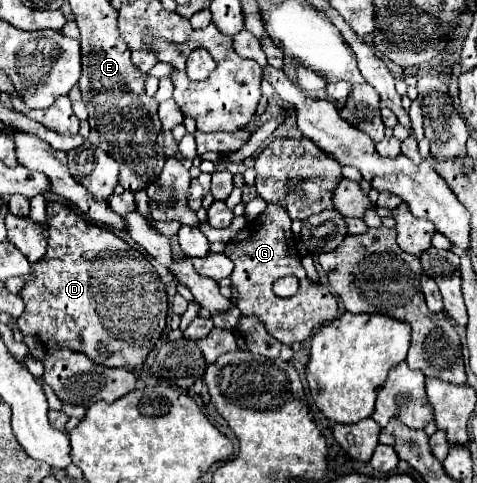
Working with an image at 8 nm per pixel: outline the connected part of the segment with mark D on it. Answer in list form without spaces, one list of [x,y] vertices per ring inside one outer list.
[[[47,209],[47,221],[49,221],[49,229],[51,229],[51,235],[49,235],[49,247],[47,247],[47,253],[41,261],[37,261],[33,265],[33,271],[35,271],[35,279],[25,283],[23,291],[21,291],[21,297],[23,301],[27,303],[23,315],[19,317],[19,329],[21,333],[27,337],[27,335],[33,335],[33,337],[39,337],[43,347],[45,349],[59,349],[59,347],[67,347],[71,351],[81,351],[85,353],[91,361],[99,363],[99,365],[107,365],[107,367],[135,367],[139,369],[145,361],[145,357],[149,355],[149,351],[153,349],[153,345],[157,343],[163,327],[165,327],[165,319],[167,319],[167,295],[165,295],[165,289],[163,289],[163,283],[155,271],[155,267],[151,265],[151,261],[137,249],[133,249],[129,243],[125,243],[121,237],[117,237],[113,231],[109,229],[101,229],[99,225],[93,225],[89,221],[85,221],[83,217],[79,217],[77,213],[49,213]]]

